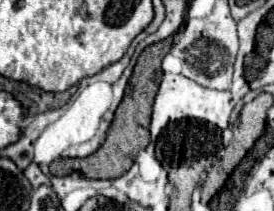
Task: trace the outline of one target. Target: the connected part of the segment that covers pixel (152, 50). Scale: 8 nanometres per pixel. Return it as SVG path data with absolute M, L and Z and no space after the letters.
M165 38L157 44L151 44L147 46L135 68L133 68L133 74L129 78L129 84L125 88L125 96L119 104L119 108L115 110L115 118L111 122L111 128L107 132L107 140L101 144L101 148L87 156L87 158L77 158L77 160L71 160L71 158L59 158L51 164L51 170L53 174L71 174L73 170L87 176L87 178L119 178L121 174L125 174L131 164L135 162L135 156L149 144L149 120L151 120L151 108L153 108L153 100L155 100L155 94L157 94L157 88L159 88L159 82L161 82L161 60L163 56L171 50L171 38Z

